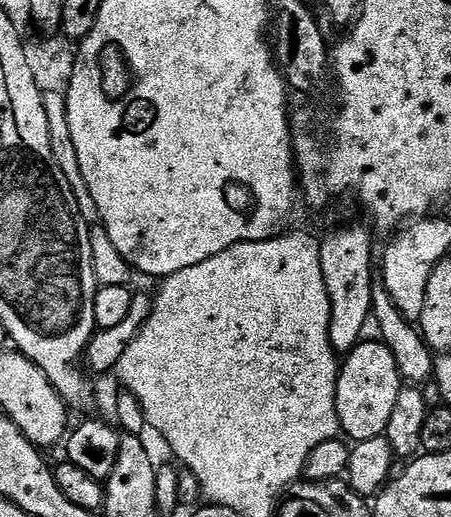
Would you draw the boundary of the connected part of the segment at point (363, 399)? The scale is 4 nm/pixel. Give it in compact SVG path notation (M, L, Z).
M380 341L359 342L353 351L344 356L337 376L337 420L341 423L341 431L350 440L359 443L384 435L387 421L391 421L391 413L395 409L395 397L399 397L402 386L403 380L395 365L395 357L391 357L391 349L387 349L387 345Z

